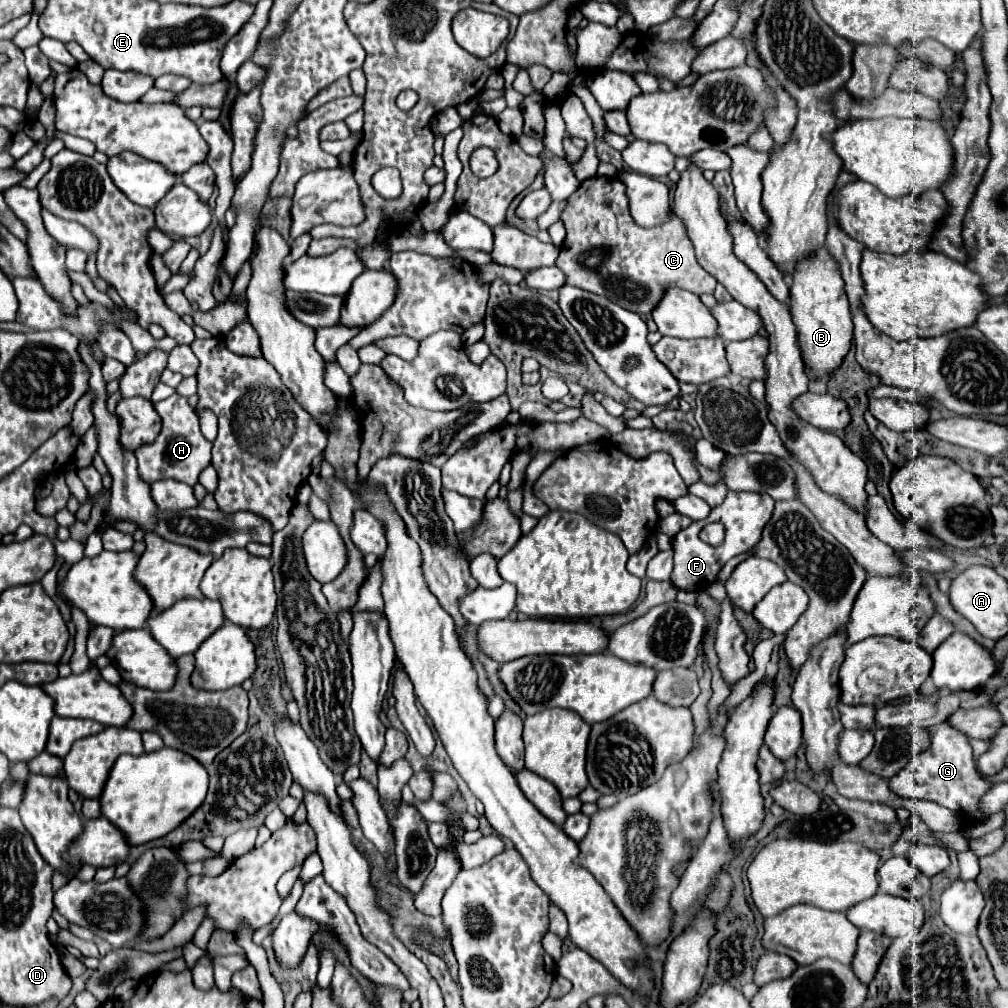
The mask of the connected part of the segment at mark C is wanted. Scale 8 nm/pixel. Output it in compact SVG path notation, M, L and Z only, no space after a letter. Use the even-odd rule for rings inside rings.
M594 176L580 182L578 190L568 198L566 210L562 210L562 222L566 224L566 240L560 248L560 256L556 258L556 266L564 272L566 284L582 288L586 292L606 296L618 306L636 312L650 314L660 302L660 294L668 286L680 286L694 294L712 294L716 286L716 278L710 276L696 260L692 240L686 234L686 226L682 220L672 214L668 222L656 228L640 228L628 212L628 198L624 196L624 184L616 178Z

